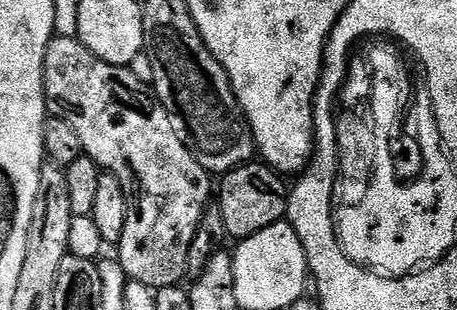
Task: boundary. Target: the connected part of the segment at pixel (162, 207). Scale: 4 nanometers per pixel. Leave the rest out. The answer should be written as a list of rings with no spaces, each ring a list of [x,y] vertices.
[[[57,37],[51,39],[44,57],[44,89],[46,90],[47,112],[55,119],[68,121],[68,125],[72,125],[72,129],[76,129],[76,137],[80,137],[85,155],[92,161],[96,161],[96,165],[103,172],[114,175],[116,181],[120,181],[120,185],[124,189],[130,212],[128,213],[128,221],[124,221],[124,237],[120,237],[120,241],[116,244],[116,251],[118,251],[116,258],[118,263],[123,266],[127,280],[143,283],[155,289],[179,286],[183,282],[182,278],[186,275],[186,266],[190,263],[190,246],[193,245],[194,238],[199,238],[202,218],[205,217],[206,209],[212,203],[212,187],[210,191],[212,176],[209,171],[198,164],[198,155],[190,147],[186,148],[185,141],[178,136],[178,131],[174,128],[174,123],[170,120],[165,105],[158,103],[159,96],[147,84],[142,83],[139,77],[130,71],[129,67],[114,67],[111,63],[100,61],[100,57],[93,55],[76,37],[73,39],[59,39]]]

